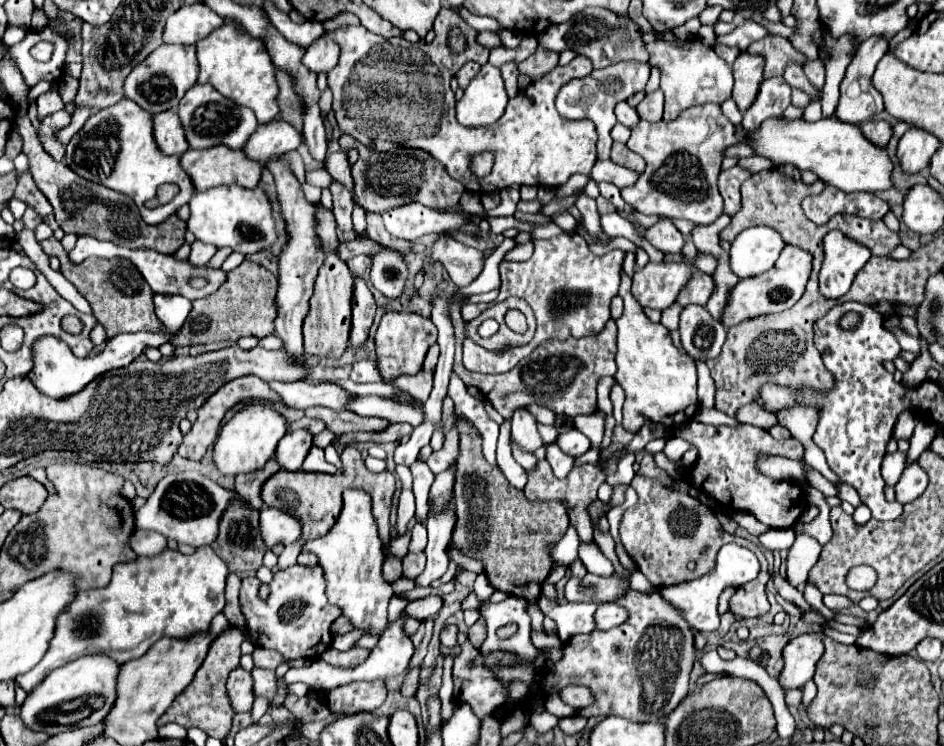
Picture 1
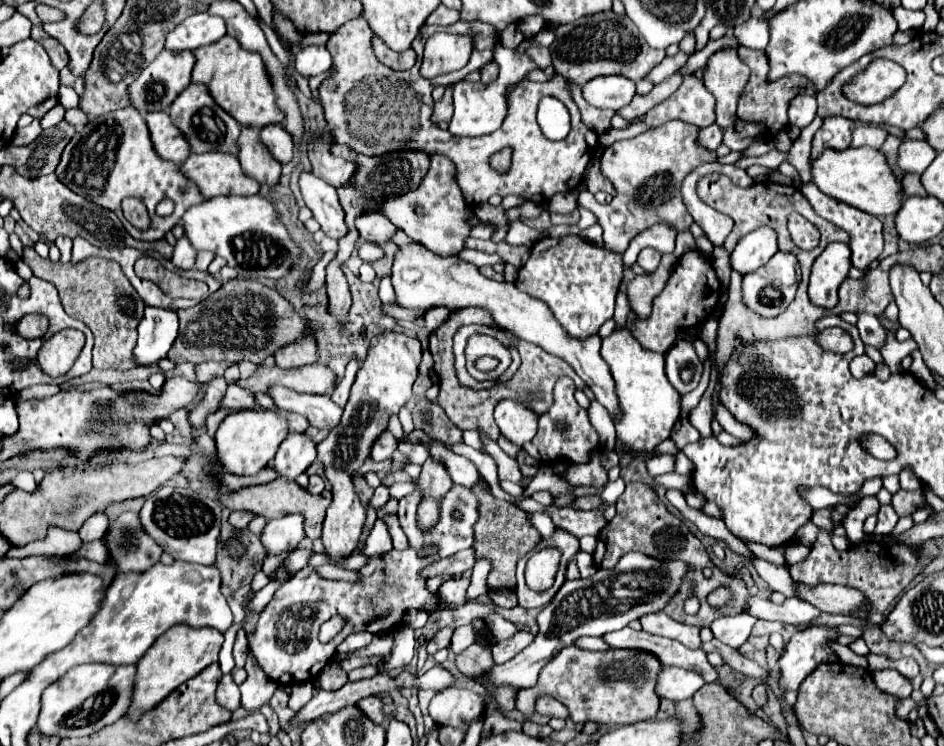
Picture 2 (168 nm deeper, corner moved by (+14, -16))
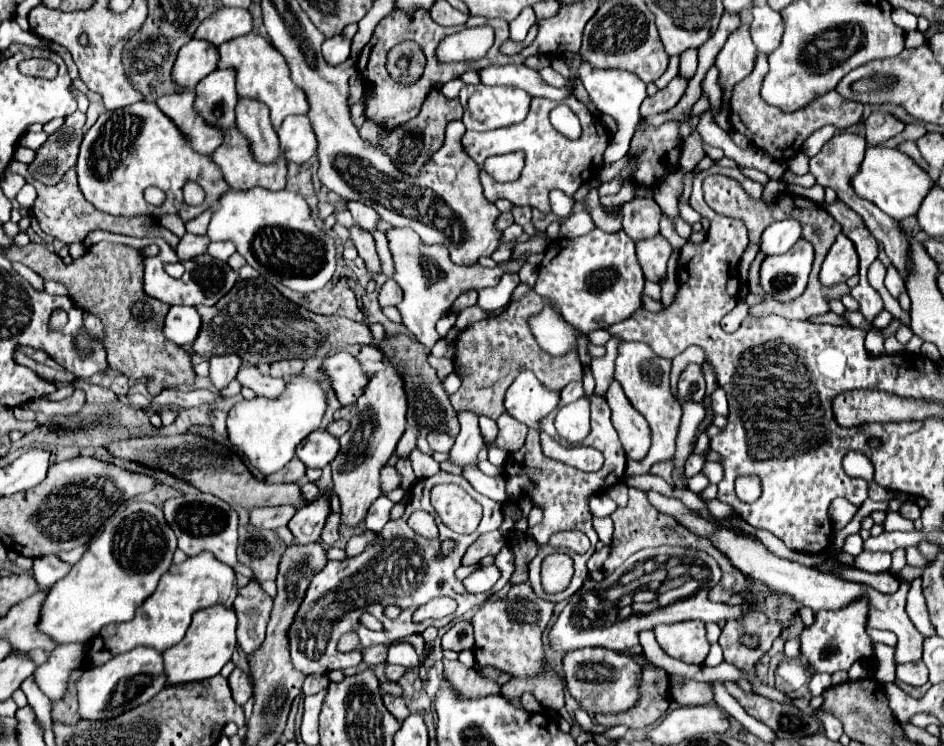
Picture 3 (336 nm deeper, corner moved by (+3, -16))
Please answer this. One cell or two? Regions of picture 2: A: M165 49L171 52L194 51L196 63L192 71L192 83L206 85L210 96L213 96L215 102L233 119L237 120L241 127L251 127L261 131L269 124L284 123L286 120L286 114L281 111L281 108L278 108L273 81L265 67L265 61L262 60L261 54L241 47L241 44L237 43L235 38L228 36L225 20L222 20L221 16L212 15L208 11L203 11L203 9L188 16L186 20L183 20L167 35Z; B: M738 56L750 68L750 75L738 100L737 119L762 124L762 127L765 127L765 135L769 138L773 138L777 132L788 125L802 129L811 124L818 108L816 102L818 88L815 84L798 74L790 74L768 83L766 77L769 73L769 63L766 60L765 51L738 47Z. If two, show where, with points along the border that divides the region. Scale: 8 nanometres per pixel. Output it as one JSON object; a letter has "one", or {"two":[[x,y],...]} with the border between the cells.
{"A":{"two":[[226,35],[211,43],[202,45],[194,51]]},"B":{"two":[[815,97],[799,94],[791,102],[787,109],[789,124]]}}

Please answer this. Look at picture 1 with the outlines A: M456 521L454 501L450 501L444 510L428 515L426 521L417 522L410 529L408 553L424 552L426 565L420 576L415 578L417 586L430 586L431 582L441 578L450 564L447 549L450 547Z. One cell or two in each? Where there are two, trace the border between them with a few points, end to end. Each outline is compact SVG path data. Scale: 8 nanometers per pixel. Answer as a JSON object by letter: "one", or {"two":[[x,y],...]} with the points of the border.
{"A":{"two":[[424,522],[427,530],[427,543],[424,551]]}}

